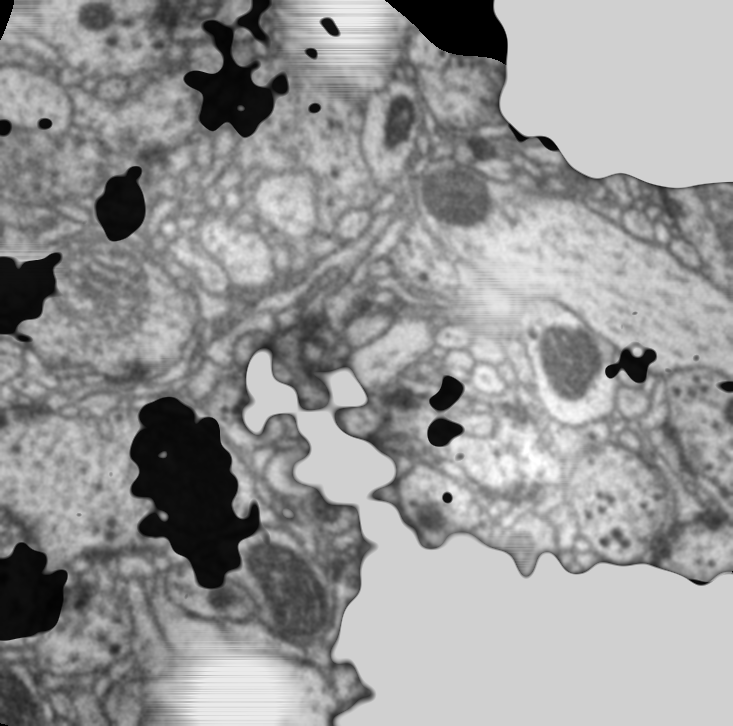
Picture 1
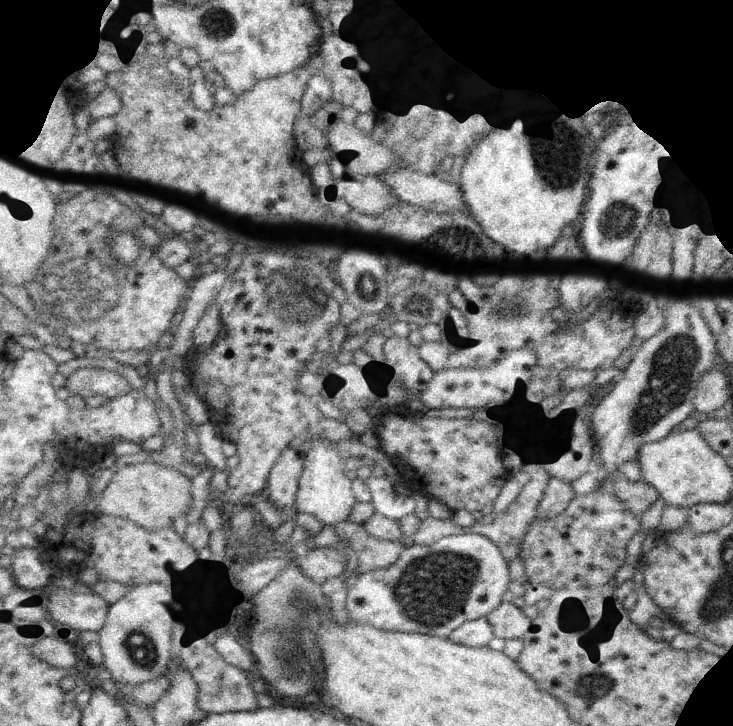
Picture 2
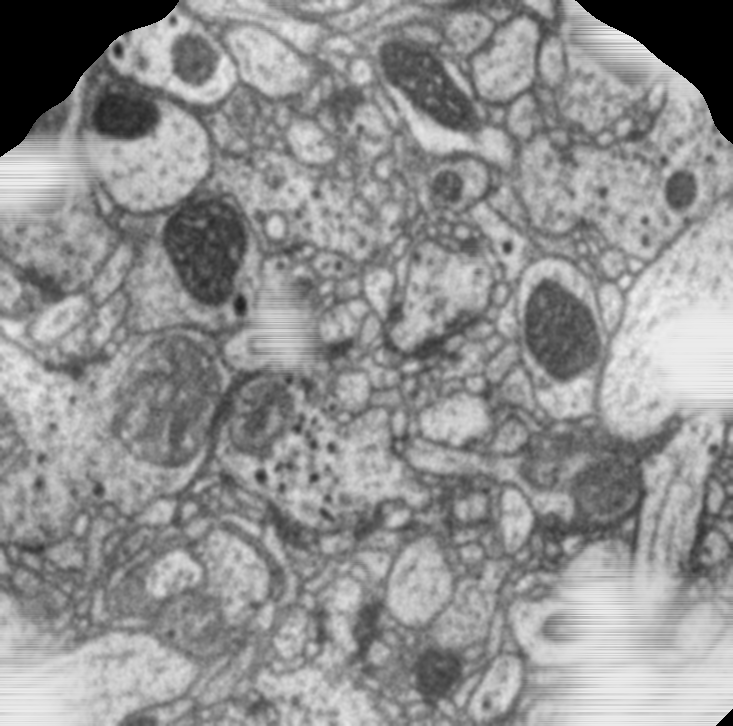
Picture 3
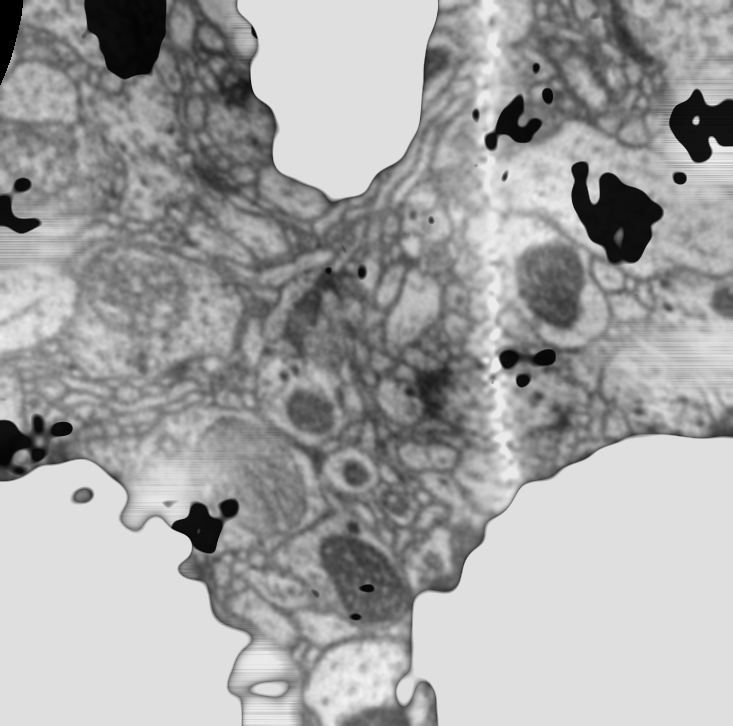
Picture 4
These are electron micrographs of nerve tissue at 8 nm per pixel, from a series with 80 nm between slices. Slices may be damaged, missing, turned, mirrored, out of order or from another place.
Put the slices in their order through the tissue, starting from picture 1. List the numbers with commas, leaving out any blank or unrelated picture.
1, 4, 2, 3

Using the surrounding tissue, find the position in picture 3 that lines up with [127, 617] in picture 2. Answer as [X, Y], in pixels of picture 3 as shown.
[522, 637]

